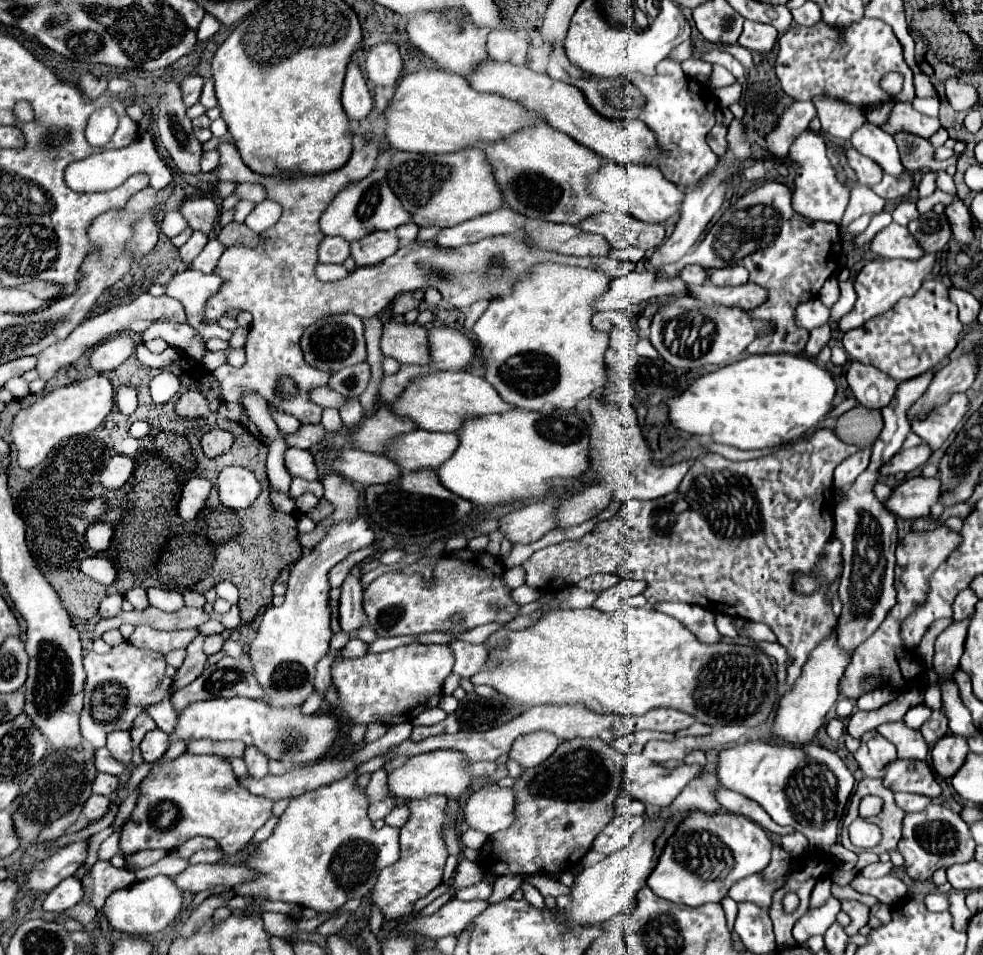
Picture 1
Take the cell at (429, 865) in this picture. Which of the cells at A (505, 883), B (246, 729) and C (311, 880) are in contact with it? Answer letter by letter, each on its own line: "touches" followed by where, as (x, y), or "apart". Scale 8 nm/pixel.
A: apart
B: apart
C: touches (390, 864)

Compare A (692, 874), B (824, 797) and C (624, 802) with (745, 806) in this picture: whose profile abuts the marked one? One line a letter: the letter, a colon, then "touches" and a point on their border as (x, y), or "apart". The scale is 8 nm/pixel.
A: touches (750, 819)
B: touches (760, 805)
C: apart

